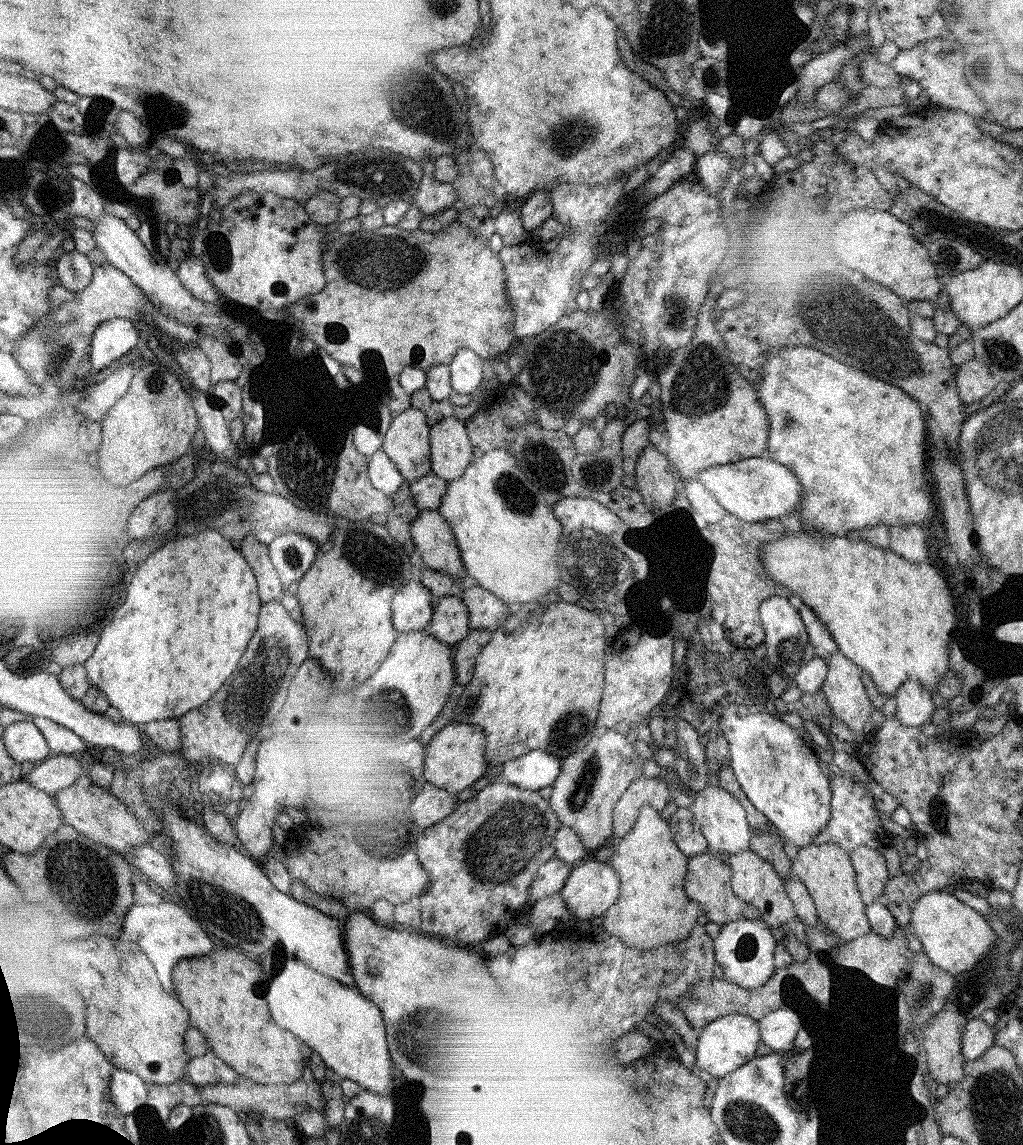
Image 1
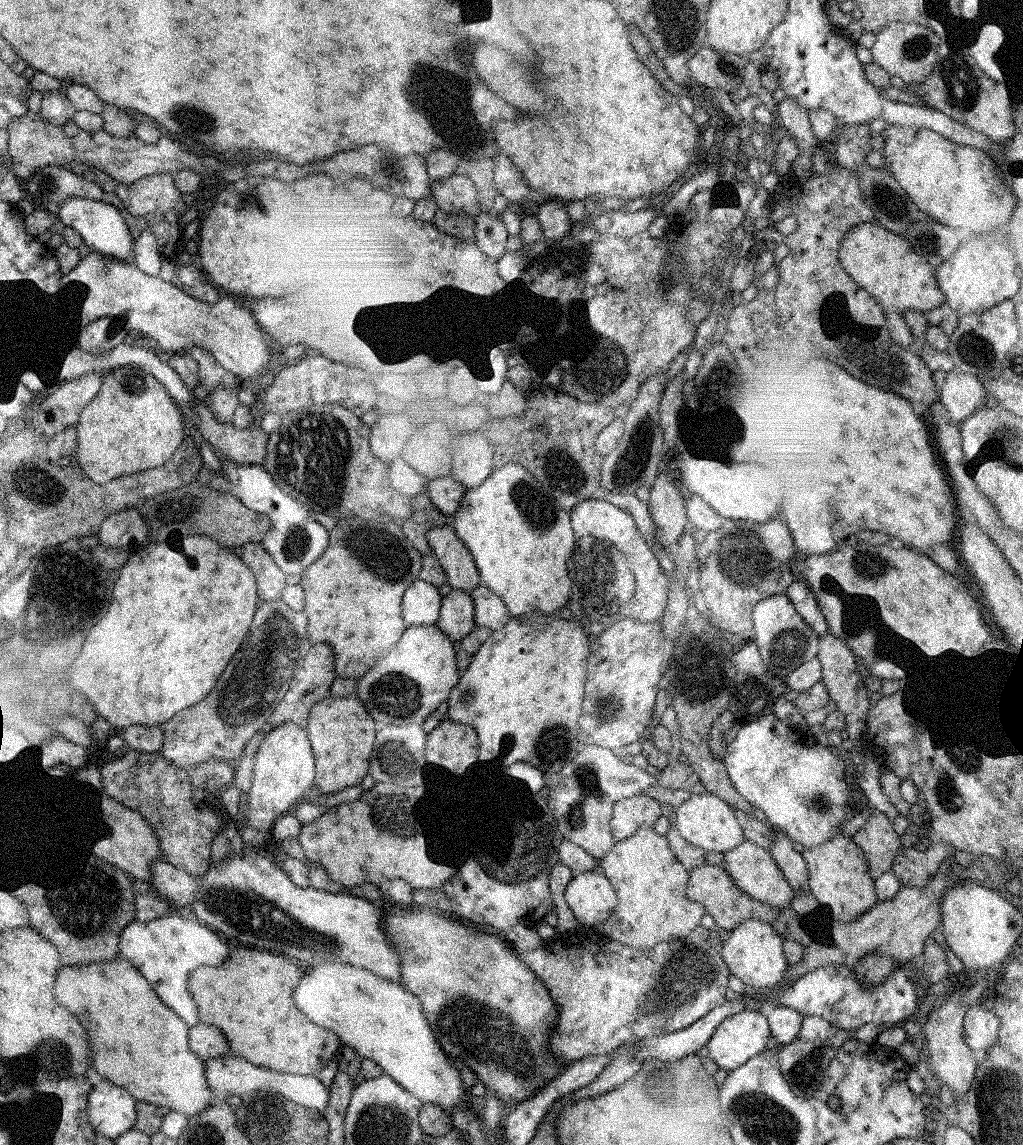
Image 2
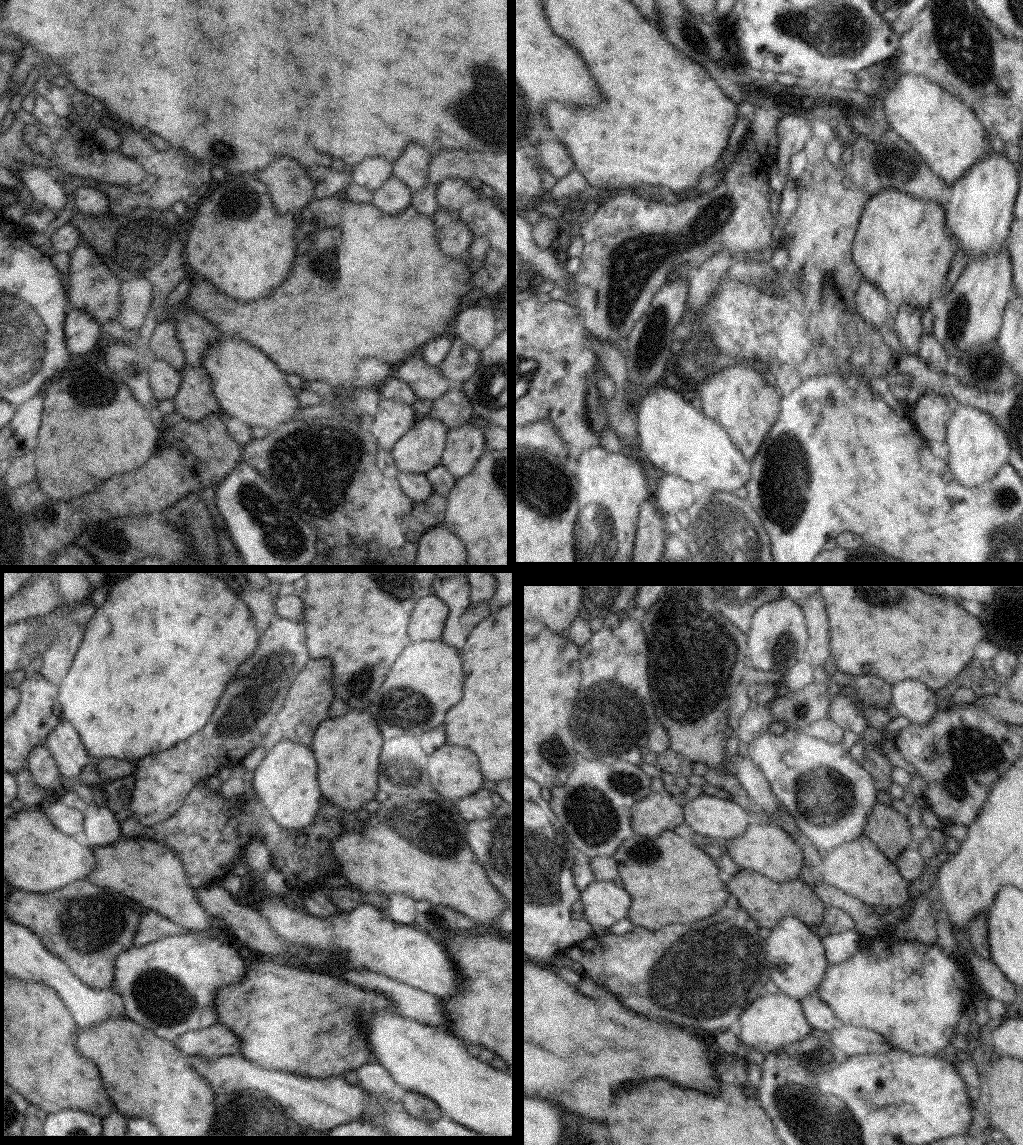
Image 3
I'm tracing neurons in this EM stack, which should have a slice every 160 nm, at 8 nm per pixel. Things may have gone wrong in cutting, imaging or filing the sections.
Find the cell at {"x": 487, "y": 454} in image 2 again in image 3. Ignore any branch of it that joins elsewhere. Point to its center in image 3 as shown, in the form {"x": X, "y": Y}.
{"x": 466, "y": 445}

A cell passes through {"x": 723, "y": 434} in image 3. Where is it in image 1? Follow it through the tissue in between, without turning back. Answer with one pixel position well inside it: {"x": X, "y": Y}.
{"x": 758, "y": 490}

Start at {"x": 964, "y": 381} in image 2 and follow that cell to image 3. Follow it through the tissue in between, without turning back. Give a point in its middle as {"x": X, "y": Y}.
{"x": 931, "y": 415}

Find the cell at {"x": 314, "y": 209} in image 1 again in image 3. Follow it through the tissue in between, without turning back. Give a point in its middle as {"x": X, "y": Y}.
{"x": 292, "y": 191}

